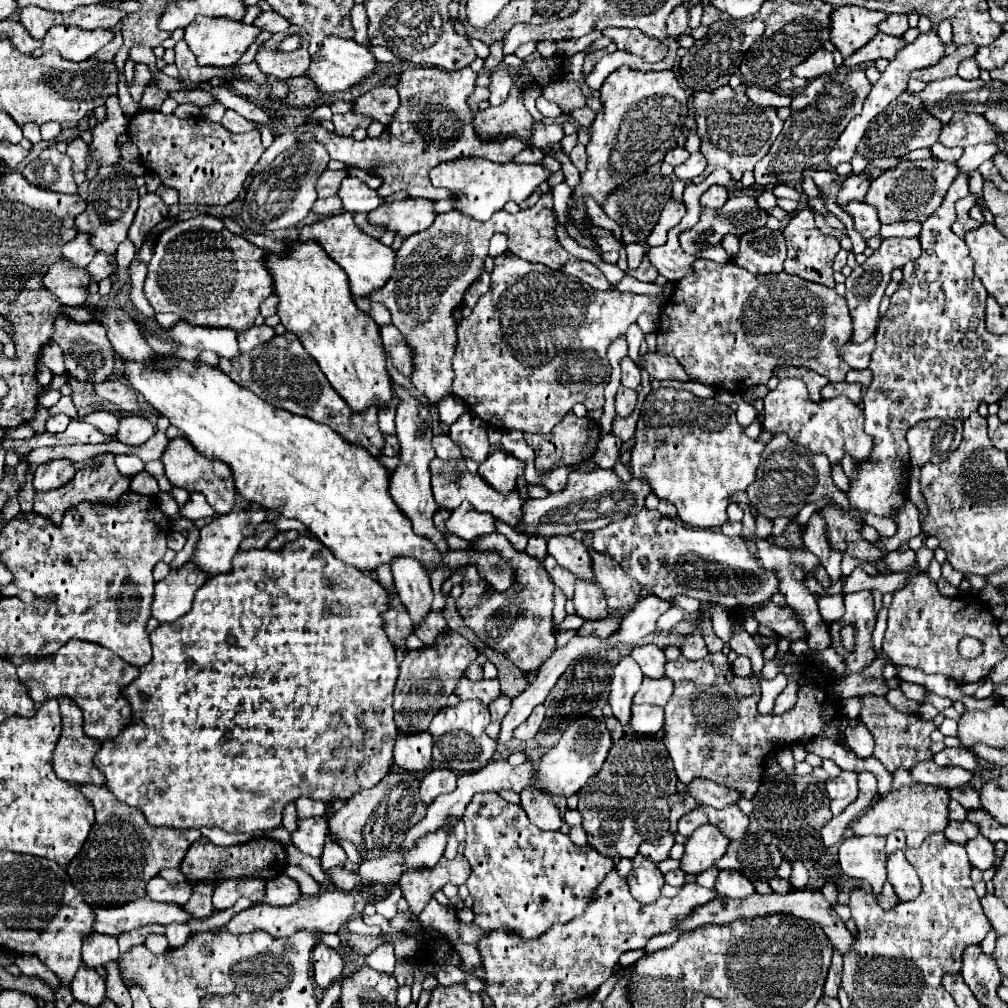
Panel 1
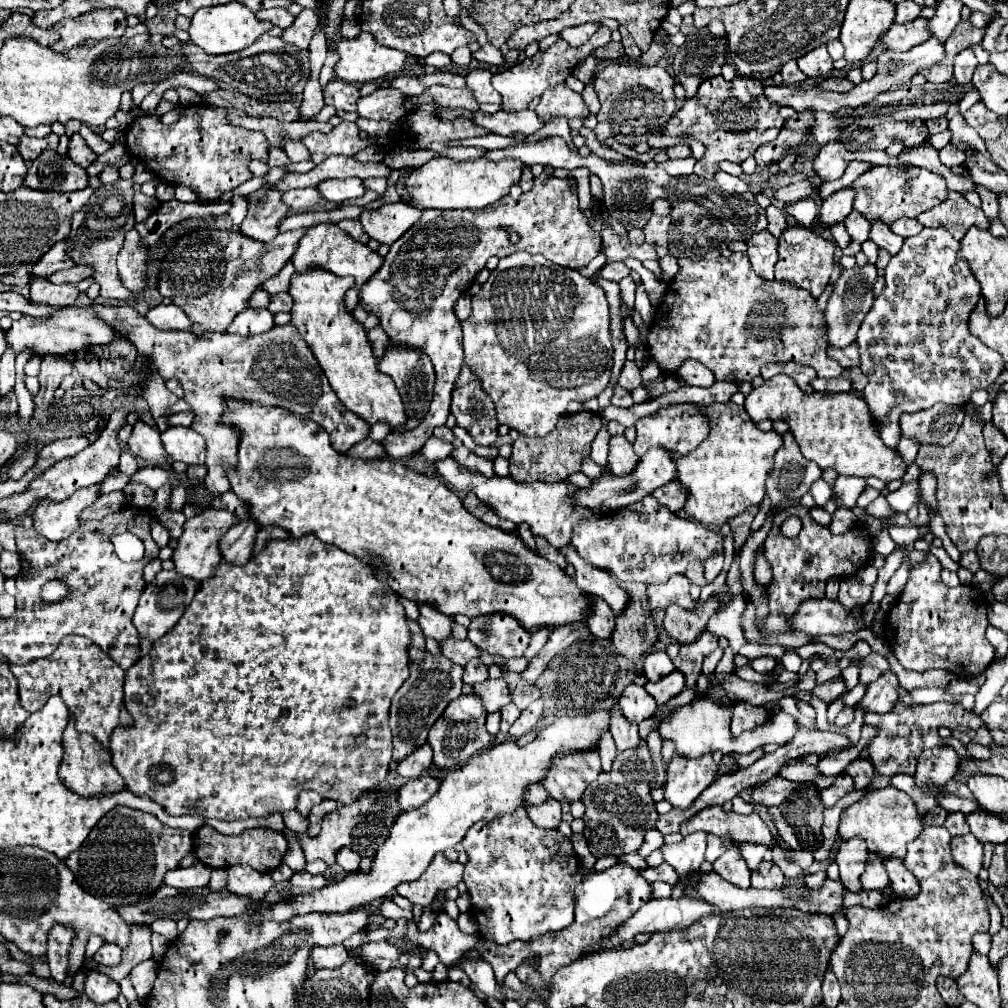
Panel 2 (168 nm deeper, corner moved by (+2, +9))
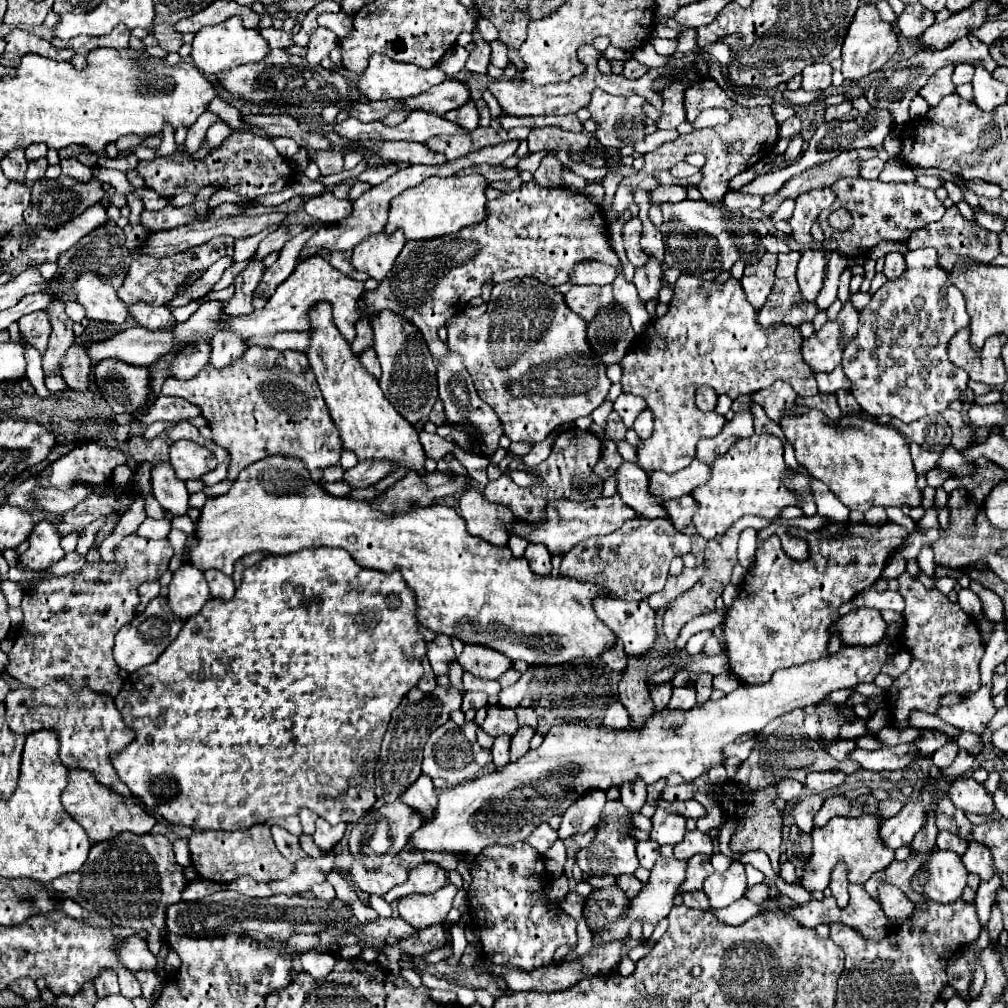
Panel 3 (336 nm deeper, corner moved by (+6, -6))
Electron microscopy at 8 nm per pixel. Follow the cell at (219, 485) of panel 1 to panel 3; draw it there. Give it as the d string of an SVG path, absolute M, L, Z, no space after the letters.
M175 441L171 445L171 465L179 479L201 479L217 467L217 459L195 441Z

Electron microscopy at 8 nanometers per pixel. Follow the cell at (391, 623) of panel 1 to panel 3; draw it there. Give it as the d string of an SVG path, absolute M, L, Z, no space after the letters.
M427 659L423 661L423 667L425 667L425 675L423 675L423 679L419 681L417 687L419 687L423 693L433 693L435 687L437 687L437 683L435 683L435 673L433 673L431 665L427 663Z

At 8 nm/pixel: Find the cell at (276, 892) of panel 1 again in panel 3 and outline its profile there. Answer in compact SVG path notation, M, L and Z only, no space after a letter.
M327 881L321 883L321 885L315 885L311 891L313 891L315 897L321 899L321 901L333 901L333 899L335 899L335 889L333 889L333 885L329 885Z

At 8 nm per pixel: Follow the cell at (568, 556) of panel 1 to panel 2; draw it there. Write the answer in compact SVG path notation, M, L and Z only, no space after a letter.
M567 544L565 548L559 548L559 552L565 556L565 560L569 564L575 566L575 570L577 570L575 582L583 592L601 596L613 608L613 612L621 612L625 608L629 594L625 590L621 590L607 572L593 568L591 562L585 562L585 558L581 558L571 544Z

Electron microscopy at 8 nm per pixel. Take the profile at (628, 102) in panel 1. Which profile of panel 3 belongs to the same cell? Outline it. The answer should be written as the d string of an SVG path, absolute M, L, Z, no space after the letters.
M601 89L593 91L589 103L591 119L597 123L595 137L605 147L621 149L627 143L637 143L643 139L643 103L639 95L631 97L613 97Z

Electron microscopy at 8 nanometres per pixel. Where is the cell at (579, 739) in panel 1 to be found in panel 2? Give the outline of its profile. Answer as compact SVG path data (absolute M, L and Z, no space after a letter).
M599 750L573 752L573 756L555 756L545 780L541 782L547 794L555 800L581 800L589 782L601 772Z

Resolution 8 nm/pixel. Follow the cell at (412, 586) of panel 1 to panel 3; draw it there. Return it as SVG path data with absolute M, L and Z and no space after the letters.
M439 635L433 643L429 643L427 655L435 675L447 675L449 665L455 661L455 651L451 647L451 639L447 635Z

